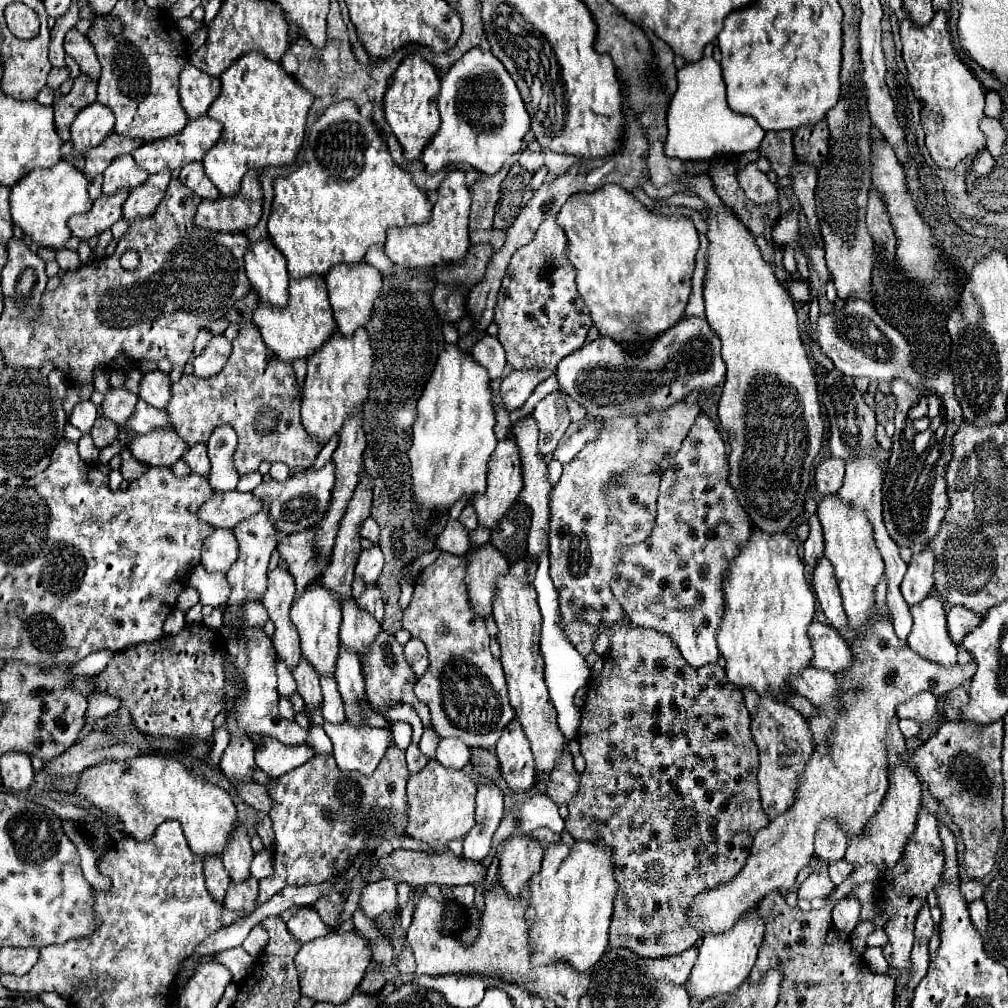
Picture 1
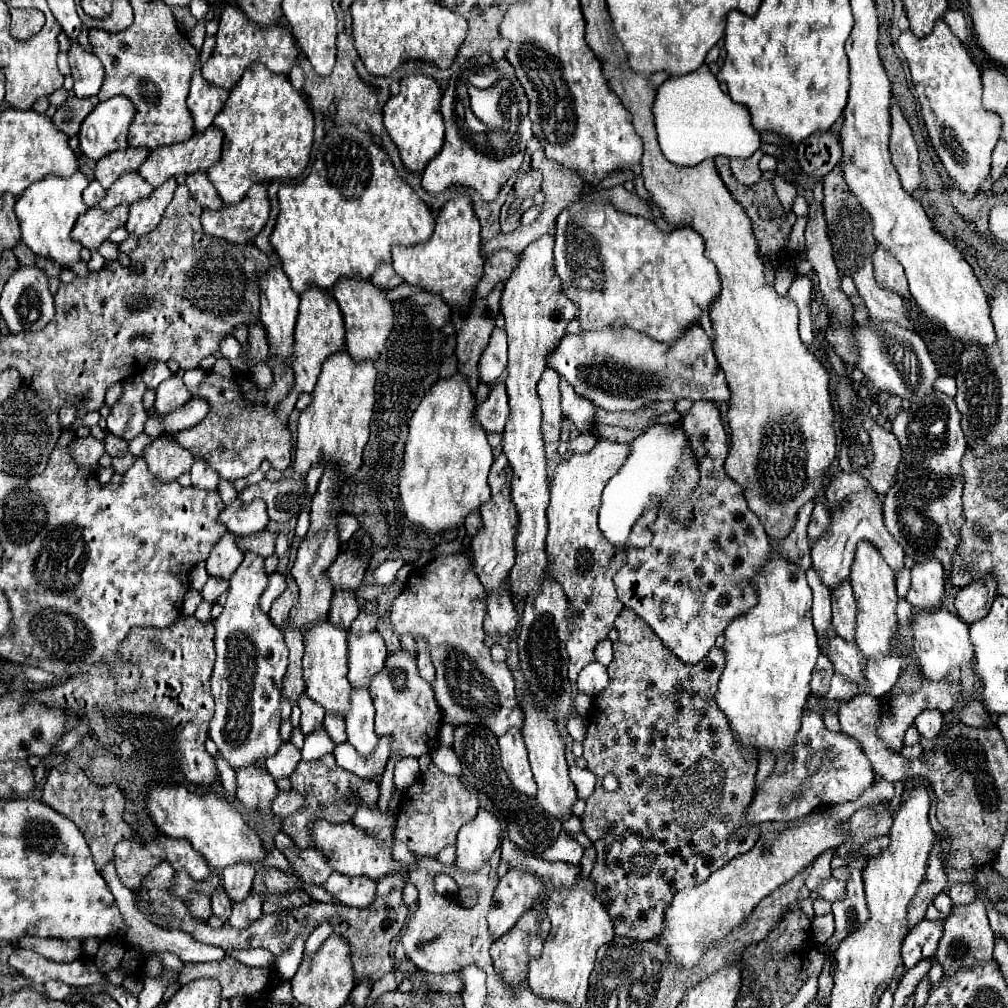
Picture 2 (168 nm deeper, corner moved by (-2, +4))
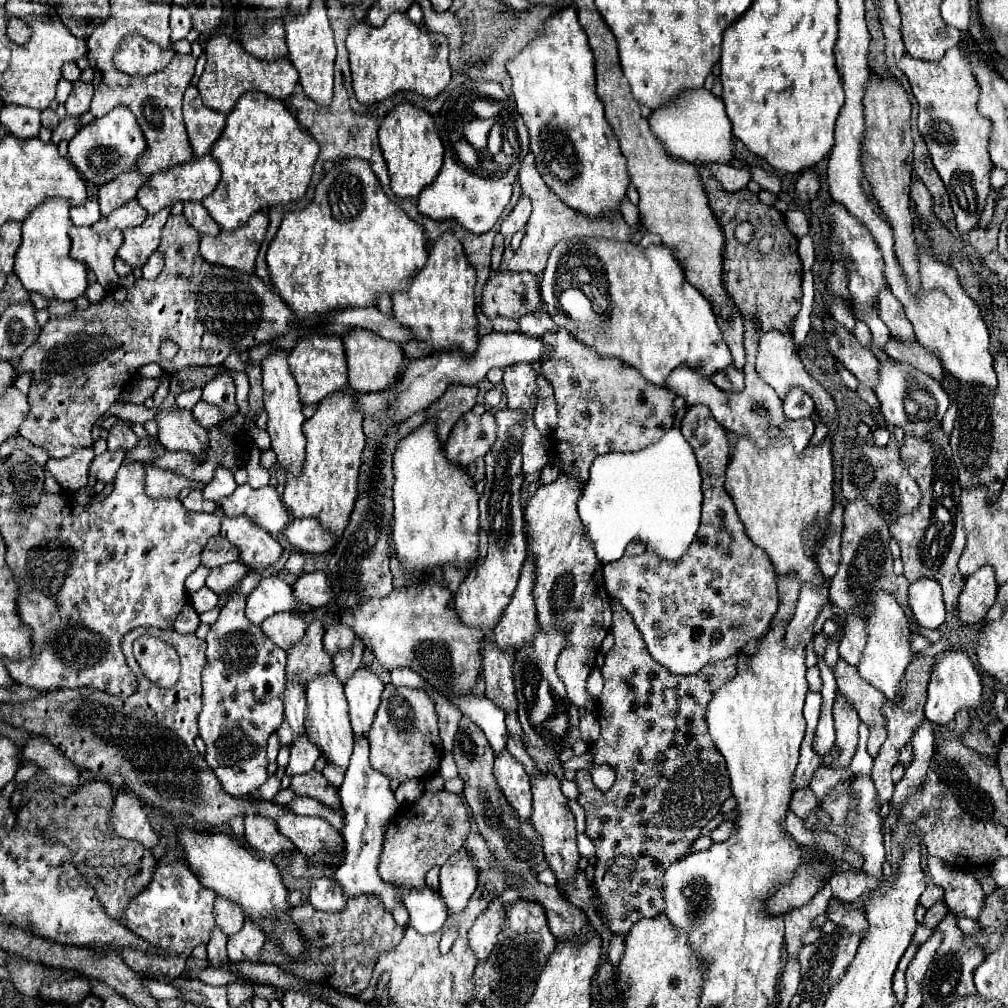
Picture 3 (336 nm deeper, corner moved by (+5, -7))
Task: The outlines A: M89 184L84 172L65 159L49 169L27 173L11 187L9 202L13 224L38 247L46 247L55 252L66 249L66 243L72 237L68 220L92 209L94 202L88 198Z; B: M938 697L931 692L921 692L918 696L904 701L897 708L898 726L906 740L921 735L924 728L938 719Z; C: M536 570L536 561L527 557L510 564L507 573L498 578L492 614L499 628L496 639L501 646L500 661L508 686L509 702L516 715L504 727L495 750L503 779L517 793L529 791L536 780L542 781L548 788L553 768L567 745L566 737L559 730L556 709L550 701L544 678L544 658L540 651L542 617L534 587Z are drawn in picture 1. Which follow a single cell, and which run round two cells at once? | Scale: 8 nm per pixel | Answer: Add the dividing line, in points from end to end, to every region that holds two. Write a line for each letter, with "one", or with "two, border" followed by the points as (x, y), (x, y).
A: one
B: two, border (898, 718), (906, 717), (916, 720), (924, 727)
C: two, border (516, 718), (531, 751), (536, 779)

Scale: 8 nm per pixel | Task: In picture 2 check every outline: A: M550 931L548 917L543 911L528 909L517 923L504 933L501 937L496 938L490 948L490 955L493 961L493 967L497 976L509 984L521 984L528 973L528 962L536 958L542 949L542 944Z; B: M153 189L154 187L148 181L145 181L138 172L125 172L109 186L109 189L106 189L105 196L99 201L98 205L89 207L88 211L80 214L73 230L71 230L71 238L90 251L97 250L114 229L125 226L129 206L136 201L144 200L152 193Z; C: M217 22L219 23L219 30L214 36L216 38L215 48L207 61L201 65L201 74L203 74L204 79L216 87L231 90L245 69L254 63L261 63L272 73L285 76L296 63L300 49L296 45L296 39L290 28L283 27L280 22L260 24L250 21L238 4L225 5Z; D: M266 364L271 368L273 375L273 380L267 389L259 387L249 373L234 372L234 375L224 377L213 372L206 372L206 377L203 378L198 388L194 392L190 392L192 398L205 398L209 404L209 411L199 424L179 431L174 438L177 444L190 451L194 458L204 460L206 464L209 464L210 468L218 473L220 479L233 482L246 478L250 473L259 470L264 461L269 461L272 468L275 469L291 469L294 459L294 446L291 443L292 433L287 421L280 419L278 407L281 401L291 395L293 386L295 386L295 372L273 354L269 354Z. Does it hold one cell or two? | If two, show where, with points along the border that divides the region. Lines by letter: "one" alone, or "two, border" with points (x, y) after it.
A: one
B: two, border (98, 205), (105, 211), (110, 211), (119, 203), (125, 203), (128, 206)
C: one
D: one

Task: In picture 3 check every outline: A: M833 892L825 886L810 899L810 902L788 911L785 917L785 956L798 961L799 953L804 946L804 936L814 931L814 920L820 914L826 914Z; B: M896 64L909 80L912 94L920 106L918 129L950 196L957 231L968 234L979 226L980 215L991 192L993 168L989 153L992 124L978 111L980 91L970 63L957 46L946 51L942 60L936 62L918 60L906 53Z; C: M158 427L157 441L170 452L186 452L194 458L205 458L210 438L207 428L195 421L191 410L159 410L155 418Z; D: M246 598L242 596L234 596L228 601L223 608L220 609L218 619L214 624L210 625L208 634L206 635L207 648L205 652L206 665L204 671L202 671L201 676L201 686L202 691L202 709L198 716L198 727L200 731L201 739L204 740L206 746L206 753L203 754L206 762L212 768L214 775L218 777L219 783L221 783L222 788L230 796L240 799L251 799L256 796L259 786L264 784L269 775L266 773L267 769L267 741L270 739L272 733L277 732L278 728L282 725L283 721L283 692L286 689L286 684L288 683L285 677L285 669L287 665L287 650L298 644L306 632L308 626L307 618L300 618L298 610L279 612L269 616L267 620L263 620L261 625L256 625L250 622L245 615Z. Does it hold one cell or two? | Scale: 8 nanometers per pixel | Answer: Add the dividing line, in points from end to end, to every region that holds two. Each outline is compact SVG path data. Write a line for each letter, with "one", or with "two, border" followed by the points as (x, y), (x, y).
A: one
B: one
C: one
D: two, border (261, 625), (261, 630), (286, 651)

